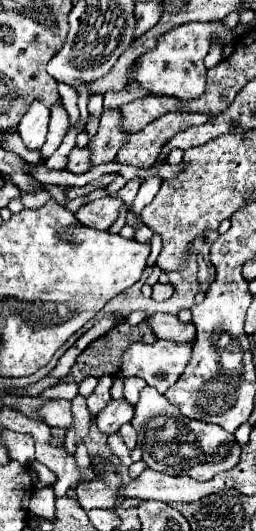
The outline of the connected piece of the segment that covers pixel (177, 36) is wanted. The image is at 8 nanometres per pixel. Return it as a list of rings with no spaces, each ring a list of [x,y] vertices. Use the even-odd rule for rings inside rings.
[[[187,23],[163,33],[157,39],[157,45],[133,63],[127,85],[139,83],[145,91],[149,91],[149,95],[167,95],[181,101],[199,99],[207,85],[207,67],[203,65],[203,59],[209,51],[211,35],[217,35],[223,45],[233,43],[233,35],[227,29],[211,23]]]

